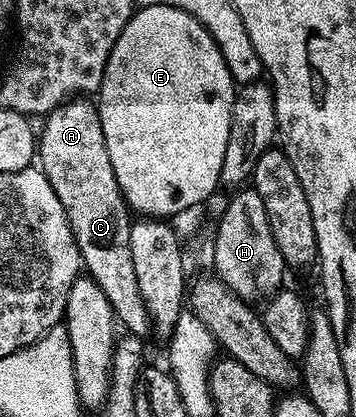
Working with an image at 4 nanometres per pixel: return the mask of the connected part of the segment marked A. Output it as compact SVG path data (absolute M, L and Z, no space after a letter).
M73 100L63 110L47 115L46 129L41 129L38 140L40 169L64 209L84 206L84 202L92 202L92 198L124 198L110 164L110 152L106 152L106 136L102 136L99 109L84 102L87 101Z

